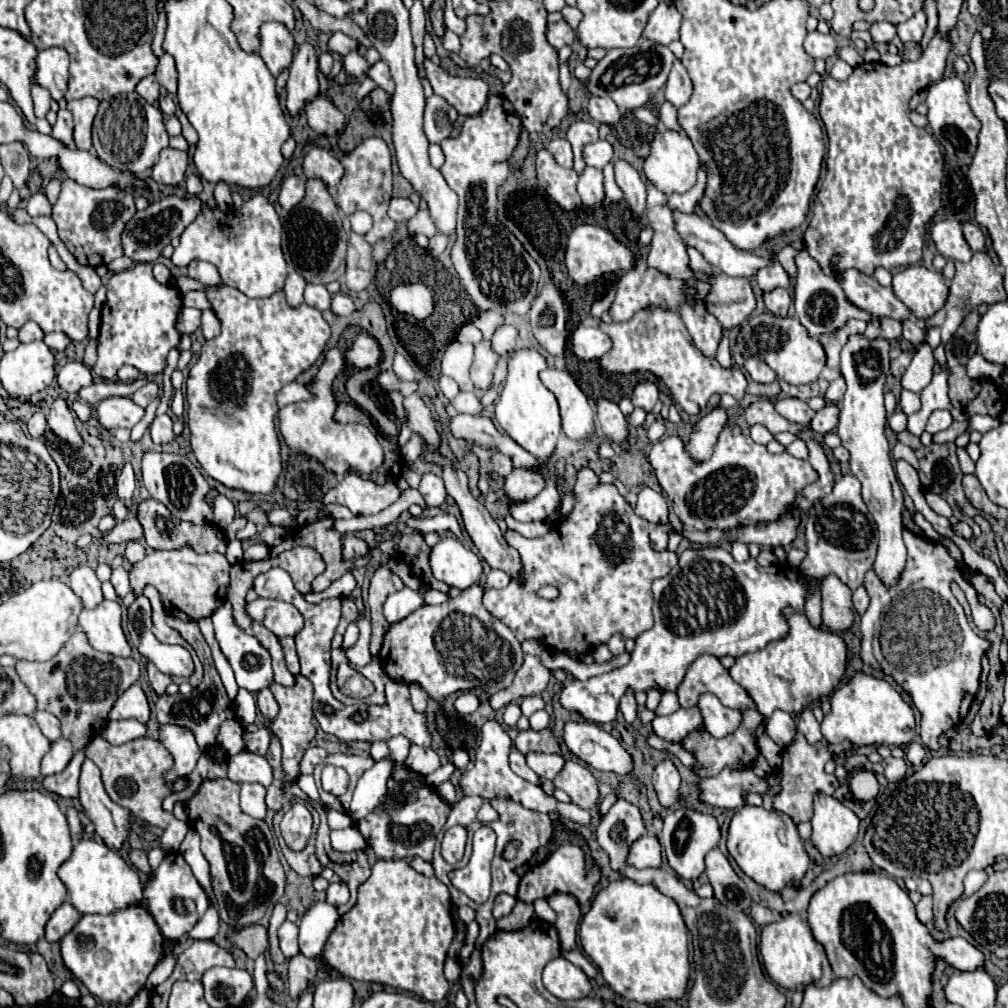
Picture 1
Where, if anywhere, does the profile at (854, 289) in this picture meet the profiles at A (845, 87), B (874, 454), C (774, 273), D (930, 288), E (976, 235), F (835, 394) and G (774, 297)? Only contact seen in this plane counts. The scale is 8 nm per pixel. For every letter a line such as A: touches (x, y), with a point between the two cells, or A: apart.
A: touches (844, 268)
B: touches (870, 338)
C: apart
D: touches (902, 302)
E: apart
F: apart
G: apart

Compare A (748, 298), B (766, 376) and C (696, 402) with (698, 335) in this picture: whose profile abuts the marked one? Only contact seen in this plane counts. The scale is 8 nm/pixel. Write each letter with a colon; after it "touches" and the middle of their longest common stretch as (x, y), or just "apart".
A: touches (712, 315)
B: apart
C: touches (691, 338)

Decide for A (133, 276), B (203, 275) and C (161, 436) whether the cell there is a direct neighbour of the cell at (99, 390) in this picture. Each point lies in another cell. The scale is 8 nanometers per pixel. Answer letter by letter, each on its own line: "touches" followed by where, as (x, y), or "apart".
A: touches (106, 380)
B: apart
C: apart

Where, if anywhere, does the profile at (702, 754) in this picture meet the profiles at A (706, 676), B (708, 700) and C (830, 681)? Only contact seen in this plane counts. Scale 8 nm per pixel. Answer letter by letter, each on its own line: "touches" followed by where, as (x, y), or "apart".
A: touches (749, 708)
B: touches (728, 734)
C: touches (761, 714)

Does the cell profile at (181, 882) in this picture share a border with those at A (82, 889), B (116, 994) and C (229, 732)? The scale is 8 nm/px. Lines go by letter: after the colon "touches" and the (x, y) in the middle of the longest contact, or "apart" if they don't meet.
A: touches (142, 894)
B: touches (153, 920)
C: apart

